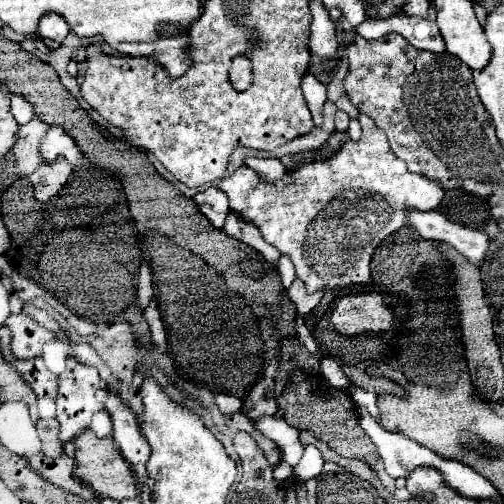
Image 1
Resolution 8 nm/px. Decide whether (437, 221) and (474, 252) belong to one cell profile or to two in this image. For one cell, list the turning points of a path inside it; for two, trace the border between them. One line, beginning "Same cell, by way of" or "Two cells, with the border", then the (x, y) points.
Same cell, by way of (470, 252)

